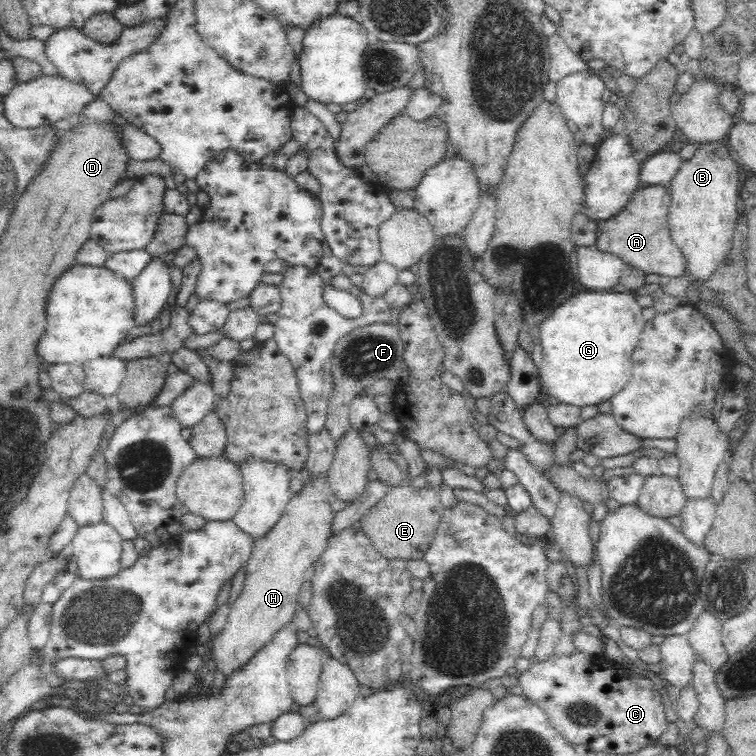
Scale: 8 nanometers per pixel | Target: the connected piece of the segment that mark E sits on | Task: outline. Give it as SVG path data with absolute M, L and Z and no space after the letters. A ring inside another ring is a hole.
M412 483L390 487L384 498L368 509L361 519L361 529L385 558L424 559L446 509L440 499L436 488L419 488Z

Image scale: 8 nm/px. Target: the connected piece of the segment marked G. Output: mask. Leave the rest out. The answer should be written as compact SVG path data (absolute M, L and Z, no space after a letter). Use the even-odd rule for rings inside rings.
M580 292L558 306L539 324L542 358L539 382L553 401L572 406L594 406L616 394L628 382L632 353L646 319L630 292Z

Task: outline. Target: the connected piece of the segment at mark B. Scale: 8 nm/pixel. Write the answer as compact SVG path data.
M706 142L696 146L695 155L688 161L682 162L676 176L668 184L672 206L668 214L668 230L672 242L681 250L685 258L685 272L692 276L693 280L708 281L712 274L718 270L718 266L724 262L728 252L733 246L733 232L737 223L738 204L736 199L739 194L738 167L728 154L726 148L720 142Z

